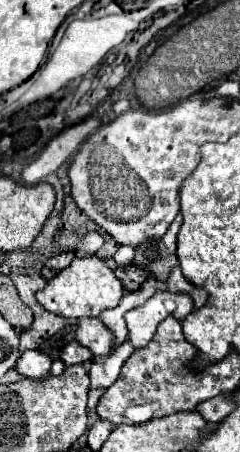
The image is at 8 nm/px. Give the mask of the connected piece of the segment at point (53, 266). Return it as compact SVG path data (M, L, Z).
M64 252L64 254L52 256L52 258L44 264L42 276L44 276L46 280L50 280L52 276L56 276L56 272L60 272L62 268L66 268L66 266L72 262L72 258L74 258L74 252L72 252L72 254L70 254L70 252Z

